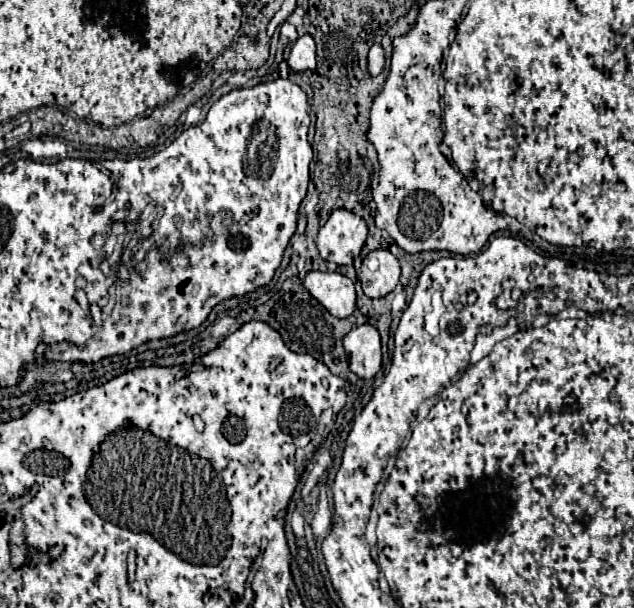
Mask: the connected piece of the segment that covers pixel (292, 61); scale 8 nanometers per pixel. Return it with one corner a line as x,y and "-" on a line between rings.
303,34
291,48
289,60
287,64
291,66
291,70
295,72
305,72
305,70
315,70
317,66
317,58
315,58
315,40
311,38
311,34

